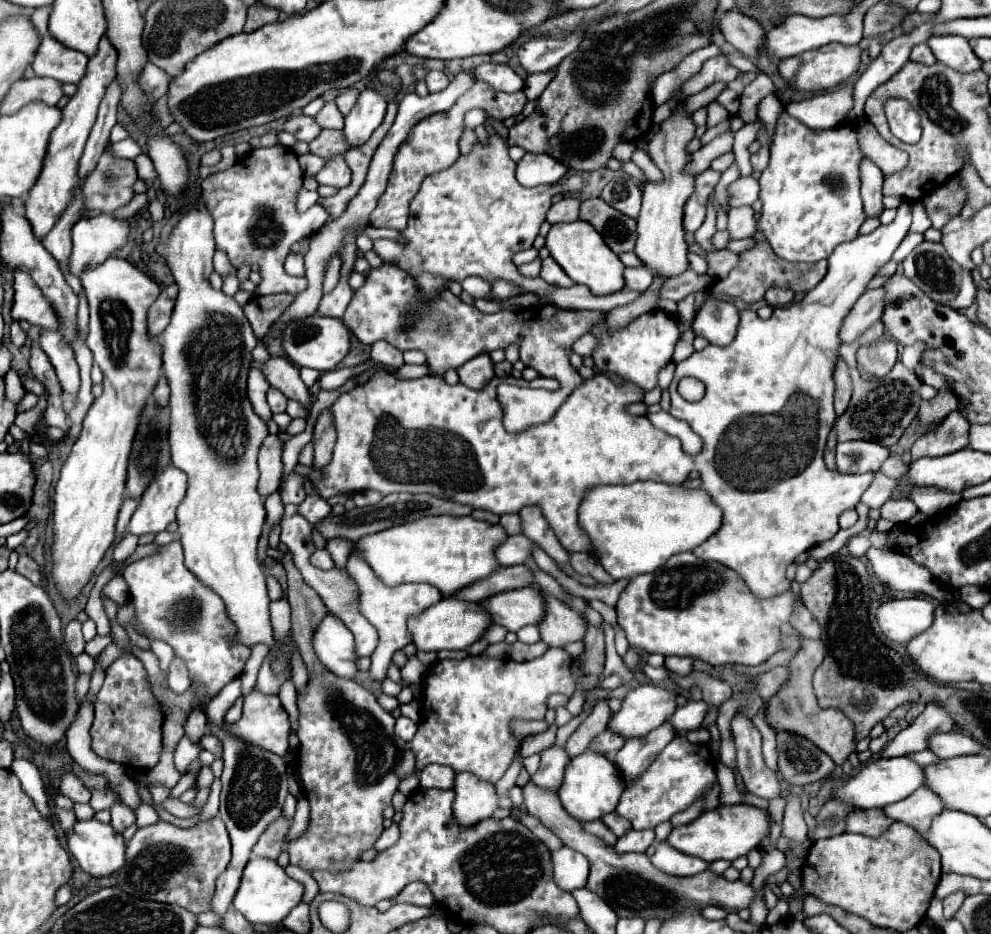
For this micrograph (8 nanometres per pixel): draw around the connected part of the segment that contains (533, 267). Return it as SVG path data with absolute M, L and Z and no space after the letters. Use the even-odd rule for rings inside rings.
M536 258L534 262L524 264L524 266L518 266L518 268L520 268L520 274L524 274L524 278L536 278L540 274L542 262L540 262L540 258Z

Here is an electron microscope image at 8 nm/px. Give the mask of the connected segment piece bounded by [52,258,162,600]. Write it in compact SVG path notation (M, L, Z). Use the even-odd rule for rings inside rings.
M108 258L106 262L98 264L96 268L86 268L80 274L82 288L86 292L88 304L90 304L90 332L88 332L88 346L94 352L94 362L100 364L104 372L104 392L100 398L94 400L90 406L86 418L84 418L84 430L78 436L76 444L72 446L70 456L66 458L62 466L60 480L56 484L54 494L54 544L52 544L52 580L58 588L58 592L67 600L76 598L88 580L92 578L96 566L100 564L102 556L114 542L114 526L116 516L124 500L124 488L126 488L126 464L128 454L132 448L132 438L138 428L140 410L144 408L148 396L152 394L160 370L162 370L162 350L156 340L148 338L146 332L146 314L150 304L158 298L160 286L140 272L136 266L132 266L124 258Z

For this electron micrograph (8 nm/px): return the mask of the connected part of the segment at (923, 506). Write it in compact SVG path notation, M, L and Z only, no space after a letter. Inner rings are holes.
M910 486L908 498L918 506L920 512L924 512L926 516L932 516L940 510L954 506L960 500L960 494L940 490L936 486Z

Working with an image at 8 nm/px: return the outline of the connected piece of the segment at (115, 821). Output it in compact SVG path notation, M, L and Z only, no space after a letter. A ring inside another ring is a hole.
M114 804L114 806L110 808L110 812L112 812L112 822L110 822L110 824L114 826L116 832L124 832L130 824L136 822L134 812L132 812L128 806L124 806L124 804Z

